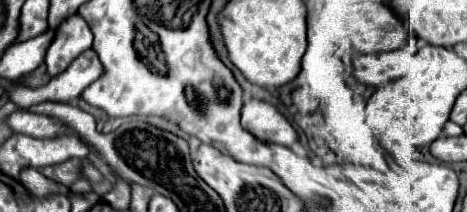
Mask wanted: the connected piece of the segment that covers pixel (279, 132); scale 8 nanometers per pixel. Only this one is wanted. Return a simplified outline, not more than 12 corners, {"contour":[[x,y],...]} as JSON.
{"contour":[[250,98],[242,126],[264,142],[292,146],[296,132],[268,102]]}

